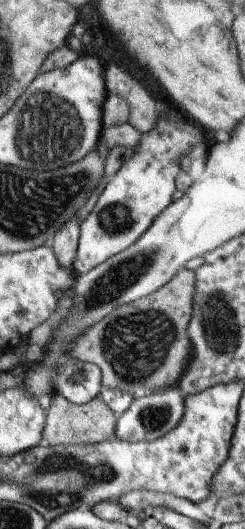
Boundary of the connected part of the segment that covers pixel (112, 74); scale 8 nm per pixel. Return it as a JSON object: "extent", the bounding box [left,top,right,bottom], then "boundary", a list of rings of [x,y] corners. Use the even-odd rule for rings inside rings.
{"extent":[104,66,158,133],"boundary":[[[117,66],[104,68],[104,88],[106,94],[123,98],[129,108],[128,126],[138,133],[151,130],[157,114],[158,104],[149,96],[145,88],[125,70]]]}

